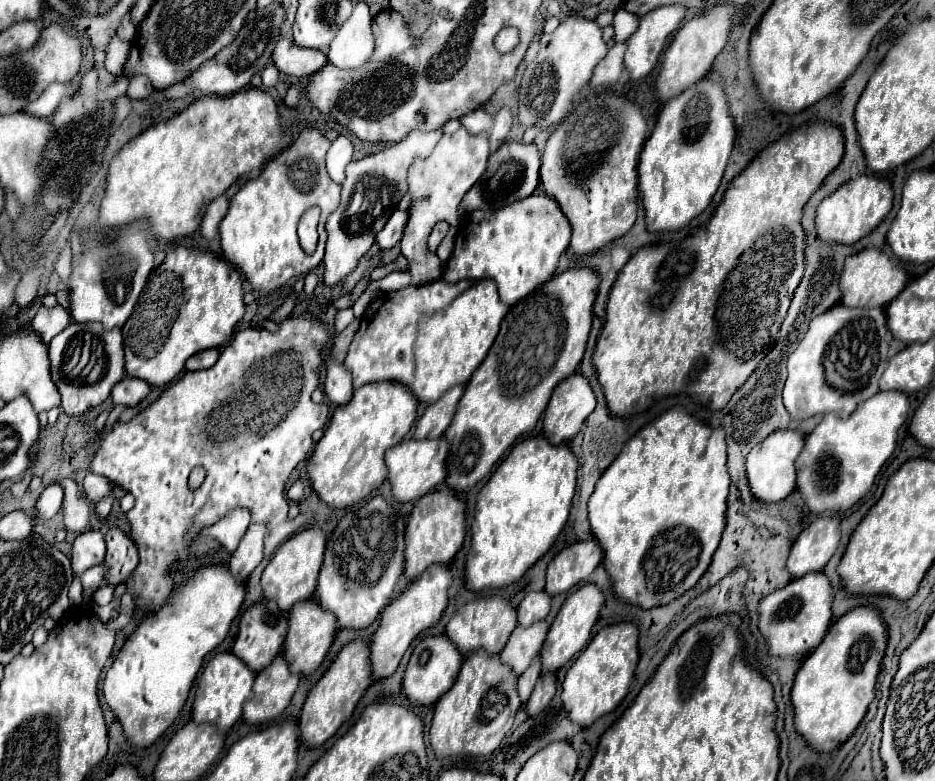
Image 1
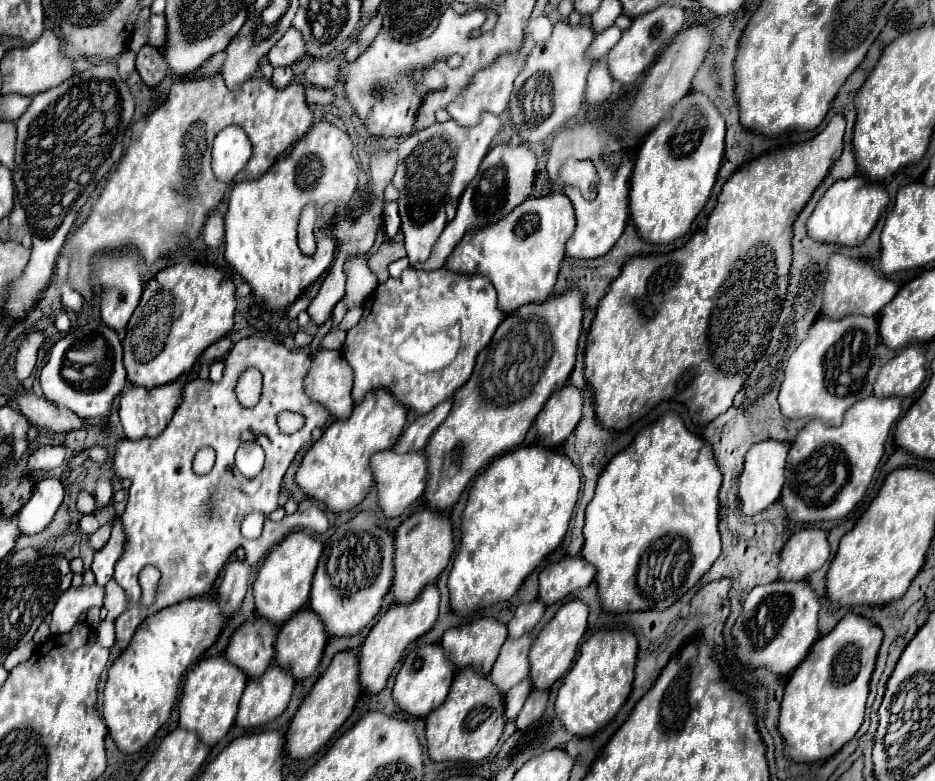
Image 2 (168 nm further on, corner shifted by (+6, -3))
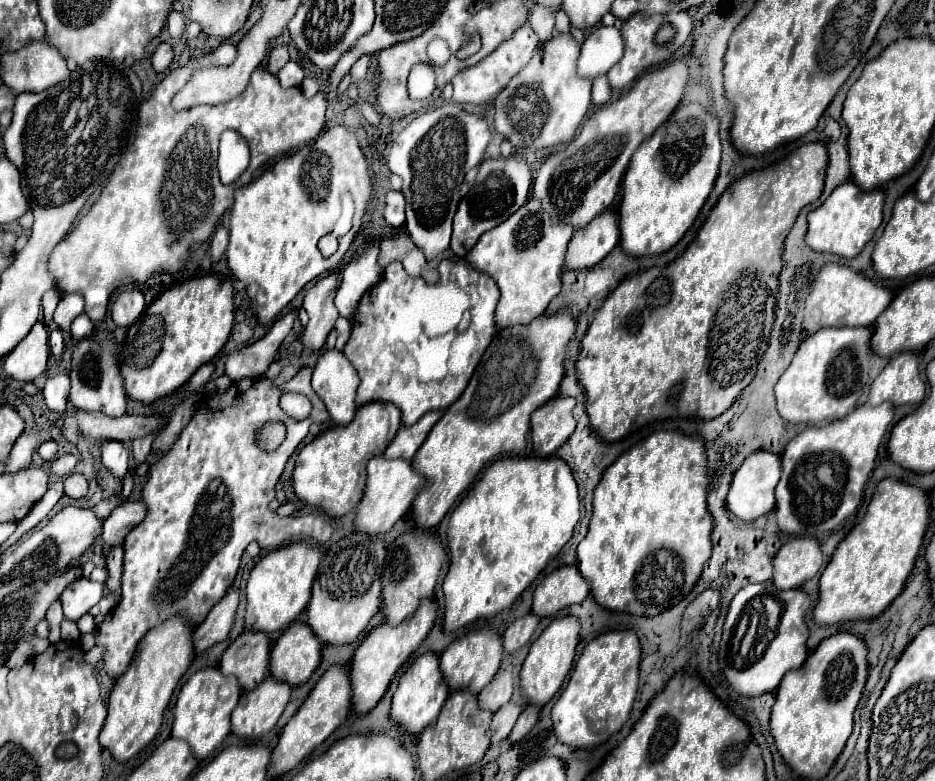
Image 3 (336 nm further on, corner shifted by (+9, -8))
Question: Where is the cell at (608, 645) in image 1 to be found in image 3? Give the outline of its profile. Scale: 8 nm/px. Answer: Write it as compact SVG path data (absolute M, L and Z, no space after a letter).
M609 631L589 641L575 663L567 687L557 699L551 719L561 743L591 749L605 743L627 721L639 687L641 647L633 631Z

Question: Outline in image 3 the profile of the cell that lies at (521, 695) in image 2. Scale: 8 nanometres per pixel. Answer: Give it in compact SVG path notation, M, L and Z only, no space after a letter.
M509 701L507 705L503 705L503 707L493 715L493 723L491 723L491 727L493 727L491 743L493 743L493 745L499 743L499 741L503 741L503 739L511 733L513 723L517 721L519 713L521 713L521 705Z

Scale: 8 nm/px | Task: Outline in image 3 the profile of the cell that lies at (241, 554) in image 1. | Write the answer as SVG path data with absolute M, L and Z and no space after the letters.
M229 587L225 597L209 611L207 619L195 627L193 643L195 643L197 653L227 639L227 635L233 627L233 617L235 617L237 605L239 605L239 591L235 587Z

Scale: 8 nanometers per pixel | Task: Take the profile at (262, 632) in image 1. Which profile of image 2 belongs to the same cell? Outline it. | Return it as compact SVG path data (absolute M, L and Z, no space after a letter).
M248 620L232 634L224 656L234 666L240 666L248 678L258 678L274 658L276 634L278 626L270 624L268 620Z

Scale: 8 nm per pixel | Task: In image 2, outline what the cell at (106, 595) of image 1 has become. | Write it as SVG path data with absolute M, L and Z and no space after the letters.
M98 584L92 586L70 587L68 592L64 592L54 610L52 610L52 622L50 631L52 635L60 635L71 630L78 622L79 616L92 606L102 608L104 600L104 588Z

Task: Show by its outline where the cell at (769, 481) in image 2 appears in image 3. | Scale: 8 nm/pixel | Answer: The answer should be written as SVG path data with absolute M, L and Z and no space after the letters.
M771 451L751 453L743 465L735 471L731 489L727 495L727 509L735 513L741 521L755 521L757 517L773 511L775 507L775 487L781 479L781 459Z

